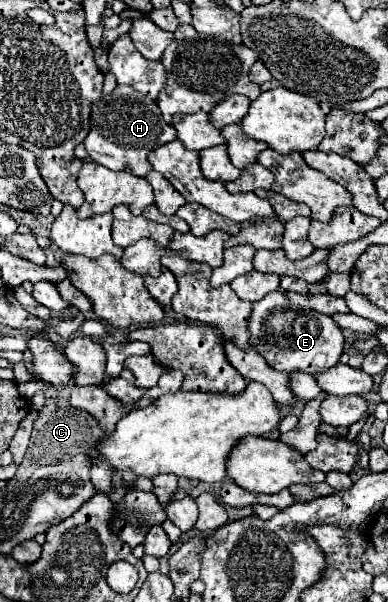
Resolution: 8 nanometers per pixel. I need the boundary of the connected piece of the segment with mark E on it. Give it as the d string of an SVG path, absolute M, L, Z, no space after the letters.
M280 291L268 293L264 299L252 303L252 315L248 319L248 331L250 331L250 345L256 349L266 363L284 373L302 371L302 373L320 373L324 369L330 369L338 363L342 349L344 349L344 337L340 327L324 313L316 313L314 309L300 309L288 303L288 297Z

